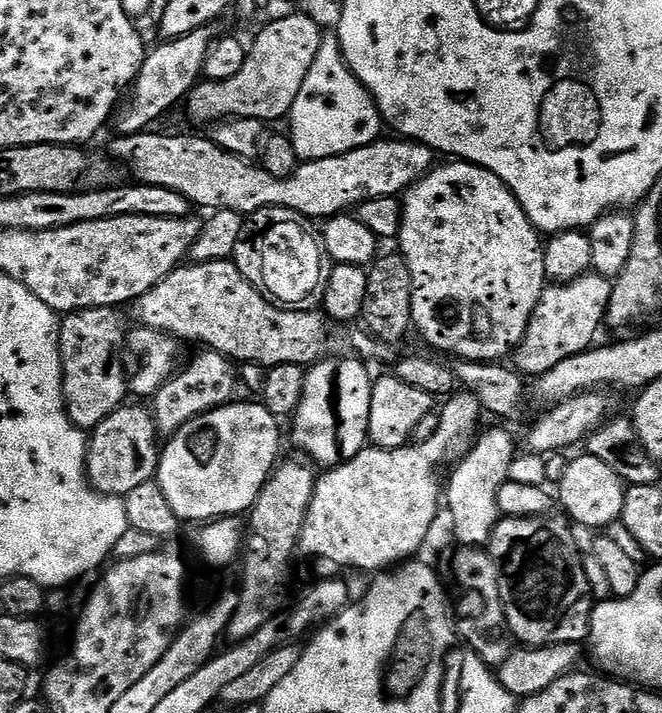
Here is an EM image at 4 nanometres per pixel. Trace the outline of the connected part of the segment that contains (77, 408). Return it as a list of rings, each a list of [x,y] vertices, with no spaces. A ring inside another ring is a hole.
[[[87,308],[67,313],[60,322],[60,357],[64,375],[64,404],[70,418],[79,428],[91,430],[100,425],[116,408],[129,399],[128,377],[123,363],[116,364],[125,351],[130,324],[124,321],[123,311],[114,308]]]

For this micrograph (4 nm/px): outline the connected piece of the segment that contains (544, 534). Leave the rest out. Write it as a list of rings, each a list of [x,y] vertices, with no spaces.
[[[567,515],[509,516],[496,523],[490,551],[502,569],[504,622],[519,643],[533,648],[551,644],[575,644],[588,639],[588,621],[594,600],[588,597],[590,580],[576,545]]]

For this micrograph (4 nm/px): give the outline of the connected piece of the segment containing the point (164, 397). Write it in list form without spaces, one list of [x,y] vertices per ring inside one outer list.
[[[200,350],[192,361],[185,363],[172,379],[157,390],[150,407],[156,418],[156,425],[161,433],[176,432],[183,424],[212,408],[220,408],[229,403],[236,392],[237,365],[221,352]]]

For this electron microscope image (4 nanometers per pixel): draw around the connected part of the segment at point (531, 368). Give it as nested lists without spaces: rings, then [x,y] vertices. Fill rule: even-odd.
[[[581,274],[563,282],[547,285],[534,306],[534,314],[526,326],[526,334],[514,349],[515,367],[525,377],[535,378],[549,372],[566,358],[586,352],[597,343],[596,335],[606,324],[613,281],[606,276]]]

